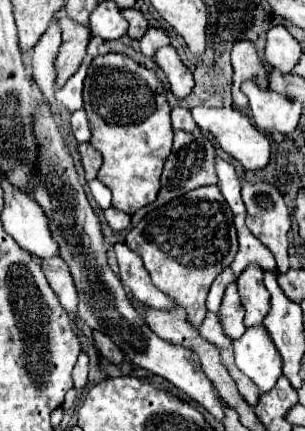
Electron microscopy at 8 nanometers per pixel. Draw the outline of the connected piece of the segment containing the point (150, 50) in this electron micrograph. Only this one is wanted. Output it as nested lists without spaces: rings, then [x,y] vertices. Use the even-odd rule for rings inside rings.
[[[149,28],[149,30],[145,32],[145,36],[139,40],[139,44],[141,44],[141,52],[143,52],[145,56],[153,56],[159,48],[163,48],[163,46],[169,44],[169,38],[167,38],[167,34],[165,34],[163,30],[159,30],[159,28]]]

